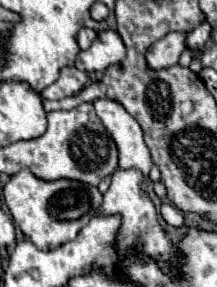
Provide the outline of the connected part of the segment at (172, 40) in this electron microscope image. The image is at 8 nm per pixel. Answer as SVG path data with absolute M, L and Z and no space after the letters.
M168 32L164 38L160 38L148 48L146 60L152 68L168 68L178 62L184 50L186 50L186 32Z

